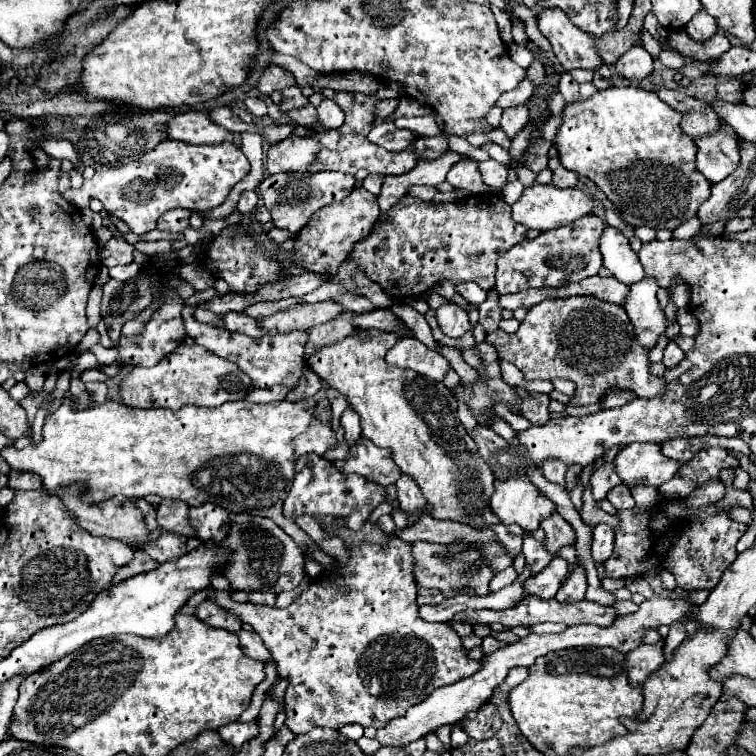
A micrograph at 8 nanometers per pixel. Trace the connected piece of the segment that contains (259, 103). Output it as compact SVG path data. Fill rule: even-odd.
M247 97L243 103L245 103L245 107L247 107L247 111L249 111L251 115L255 115L255 117L263 117L263 115L267 115L267 105L265 105L263 99Z

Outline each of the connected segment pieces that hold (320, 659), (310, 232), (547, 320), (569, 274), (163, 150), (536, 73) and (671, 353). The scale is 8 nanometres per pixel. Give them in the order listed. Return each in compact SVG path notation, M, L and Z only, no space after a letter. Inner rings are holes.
M371 521L359 531L347 531L347 527L343 527L337 537L345 541L349 551L347 561L339 563L333 559L331 569L325 569L319 577L311 579L309 587L285 609L237 603L231 599L231 591L205 589L209 591L207 601L223 607L231 615L239 617L241 623L249 623L255 629L271 651L279 675L289 679L285 691L285 713L287 727L295 735L305 735L313 727L341 729L351 723L359 723L361 727L373 725L375 729L385 727L387 721L403 717L409 707L421 703L435 689L471 677L485 661L485 657L471 659L467 655L461 637L453 627L449 627L449 623L427 623L419 617L409 543L381 531L381 527Z
M357 187L355 191L351 191L347 199L319 209L303 227L303 231L297 233L297 243L293 249L295 261L301 267L307 267L309 271L315 273L335 273L337 267L349 257L355 243L359 243L359 239L365 239L373 231L377 219L379 219L377 197L365 191L363 187Z
M589 295L545 299L527 311L517 333L493 331L485 341L497 349L499 359L513 363L525 381L573 381L577 385L569 401L573 407L601 403L609 389L631 389L637 397L649 399L667 389L663 377L649 373L649 349L635 339L625 309Z
M589 213L575 223L543 231L539 237L525 239L523 243L511 247L497 259L495 291L499 295L505 295L531 287L561 287L597 275L603 265L599 253L599 235L603 231L603 225L605 223L597 215Z
M163 141L159 143L159 147L155 147L153 151L149 151L147 155L143 155L143 159L137 159L135 163L127 163L123 167L117 169L107 169L107 171L97 171L93 175L93 179L85 181L79 189L69 187L63 195L63 199L67 199L67 203L85 209L89 207L91 199L99 199L103 203L103 207L117 219L125 221L133 233L141 235L147 233L151 229L155 229L157 219L167 213L169 209L199 209L199 211L209 211L217 205L221 205L229 191L233 189L235 183L239 183L247 173L249 173L251 165L247 161L247 157L243 155L243 151L239 147L235 147L233 143L219 143L219 145L187 145L181 141Z
M535 61L529 69L527 69L527 77L535 83L535 89L541 85L541 81L543 81L543 77L545 77L545 73L547 73L547 69L539 63L539 61Z
M669 341L669 345L665 347L665 353L663 353L663 363L665 367L673 367L673 365L679 365L683 361L685 353L681 351L681 347L675 343L675 341Z

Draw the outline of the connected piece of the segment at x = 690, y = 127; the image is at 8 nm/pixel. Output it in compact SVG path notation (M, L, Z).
M657 85L655 93L675 111L679 111L683 115L681 119L681 129L683 133L687 133L689 137L701 137L705 133L715 131L715 127L719 125L717 115L711 111L711 107L707 107L705 101L701 99L693 99L687 97L683 91L679 89L667 89L665 85Z

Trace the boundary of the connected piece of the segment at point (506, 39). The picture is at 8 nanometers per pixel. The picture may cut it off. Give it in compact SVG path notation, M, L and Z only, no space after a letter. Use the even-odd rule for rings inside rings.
M491 5L491 11L493 11L495 21L497 21L497 25L499 25L499 35L501 35L503 43L505 43L507 47L515 47L515 41L513 41L513 37L511 37L511 27L513 27L513 23L511 23L507 11L499 11L499 7L495 7L495 5Z

